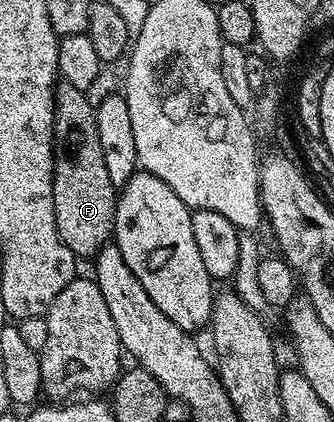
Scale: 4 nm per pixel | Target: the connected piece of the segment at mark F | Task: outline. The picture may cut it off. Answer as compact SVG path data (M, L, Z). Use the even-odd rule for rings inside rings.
M64 81L55 86L52 200L60 240L64 240L78 260L93 259L111 241L114 232L116 188L112 180L108 180L108 168L104 165L104 148L100 148L100 132L96 132L95 109L87 91L72 88L72 84Z

